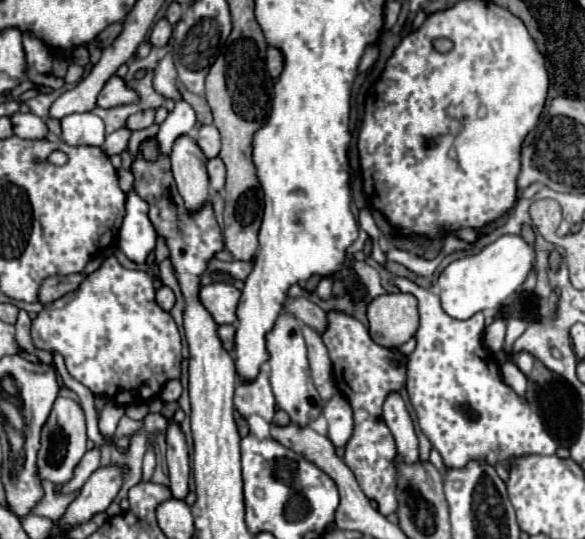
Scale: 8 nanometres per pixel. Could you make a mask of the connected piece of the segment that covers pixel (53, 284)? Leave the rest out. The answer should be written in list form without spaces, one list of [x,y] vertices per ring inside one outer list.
[[[74,274],[74,276],[50,276],[44,280],[42,288],[40,288],[40,302],[48,304],[52,300],[62,298],[66,292],[74,292],[82,282],[84,282],[84,274]]]

